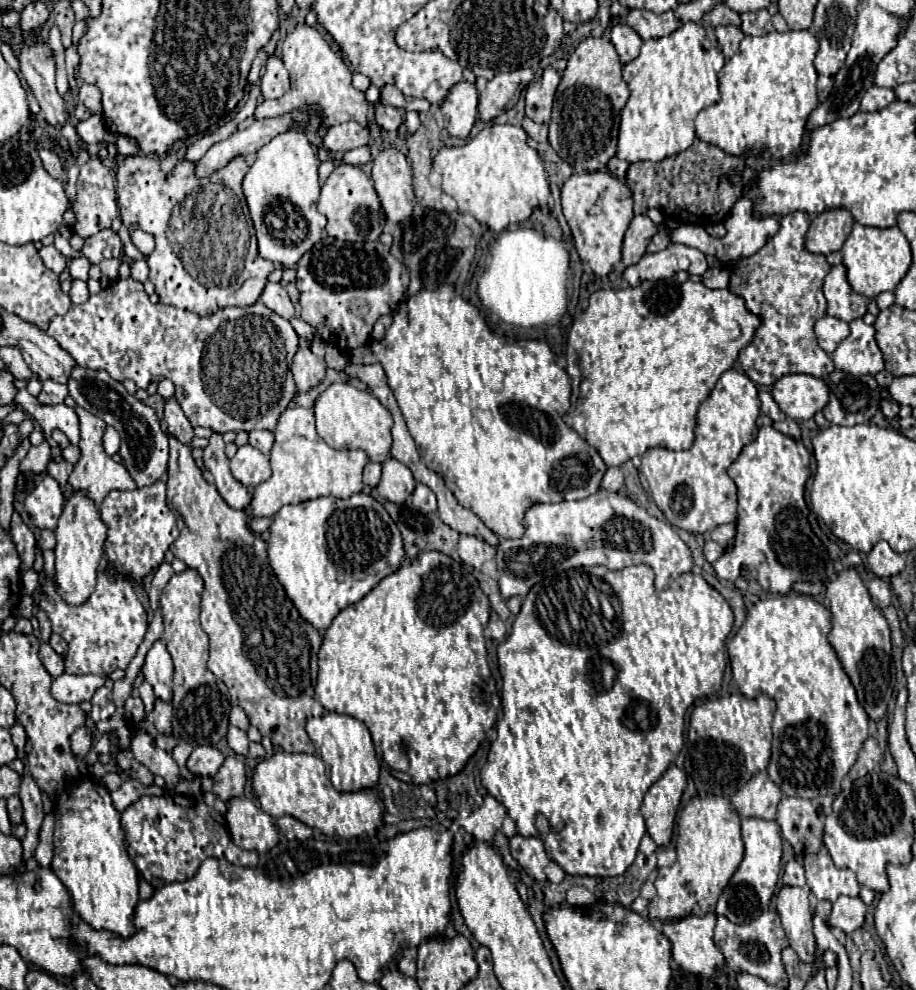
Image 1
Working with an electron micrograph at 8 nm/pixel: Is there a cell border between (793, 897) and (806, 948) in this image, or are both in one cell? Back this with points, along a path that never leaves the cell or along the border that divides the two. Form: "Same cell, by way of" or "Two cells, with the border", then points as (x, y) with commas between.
Same cell, by way of (800, 923)

